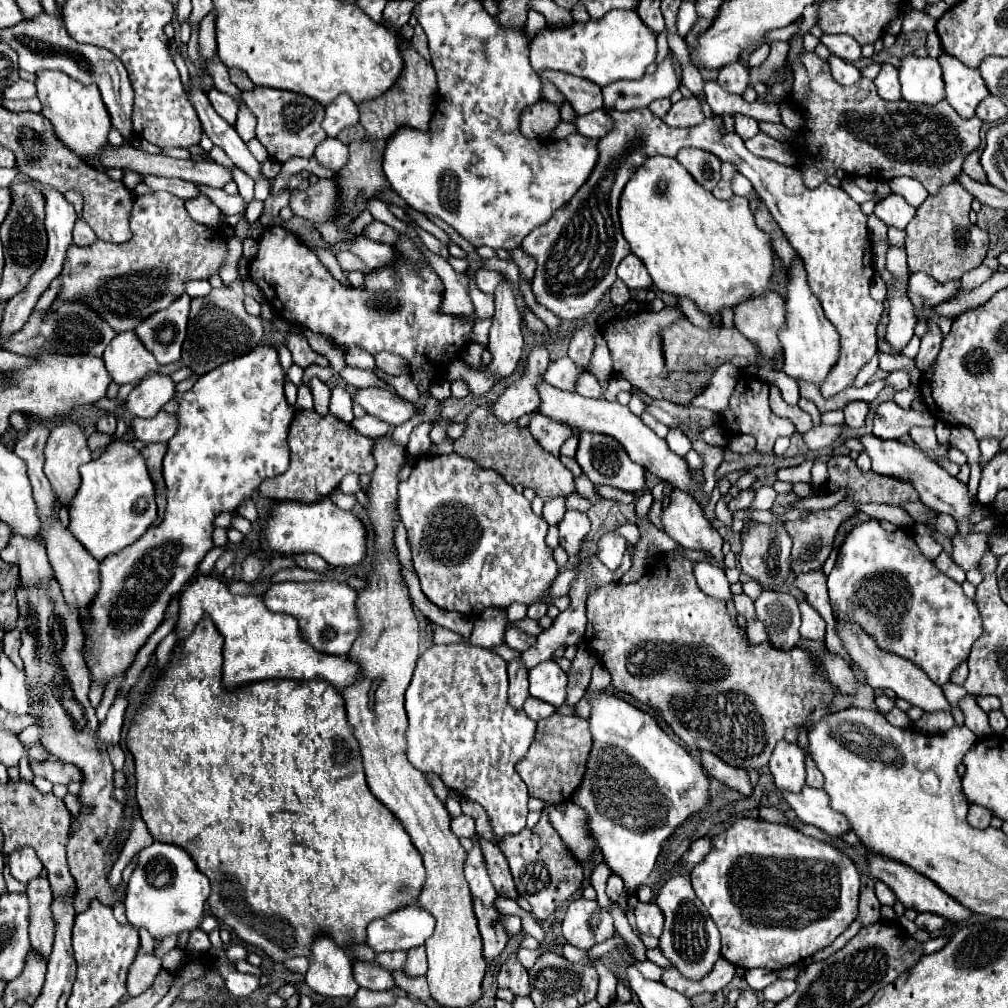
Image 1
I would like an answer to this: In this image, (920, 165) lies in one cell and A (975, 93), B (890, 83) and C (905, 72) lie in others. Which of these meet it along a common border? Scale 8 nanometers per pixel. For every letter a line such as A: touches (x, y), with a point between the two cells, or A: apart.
A: touches (957, 111)
B: touches (881, 96)
C: touches (921, 102)

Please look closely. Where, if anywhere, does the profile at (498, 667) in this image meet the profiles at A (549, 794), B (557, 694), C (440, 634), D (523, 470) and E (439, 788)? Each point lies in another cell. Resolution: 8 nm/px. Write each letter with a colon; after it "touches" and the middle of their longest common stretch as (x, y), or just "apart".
A: touches (521, 759)
B: apart
C: touches (448, 643)
D: apart
E: touches (439, 777)

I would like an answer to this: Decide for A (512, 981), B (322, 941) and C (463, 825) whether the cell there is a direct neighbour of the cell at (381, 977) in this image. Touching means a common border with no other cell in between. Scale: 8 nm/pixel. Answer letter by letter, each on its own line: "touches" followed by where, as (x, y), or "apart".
A: apart
B: touches (353, 975)
C: apart

